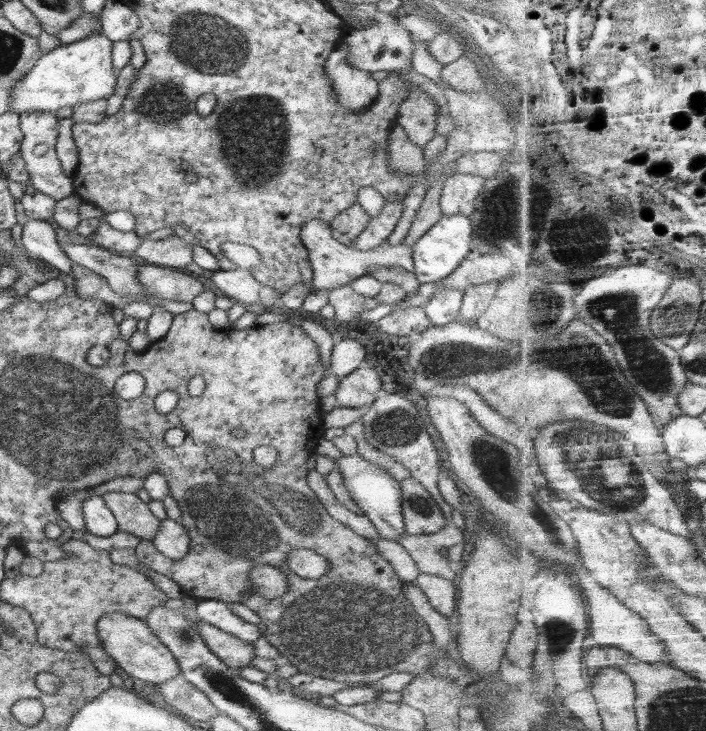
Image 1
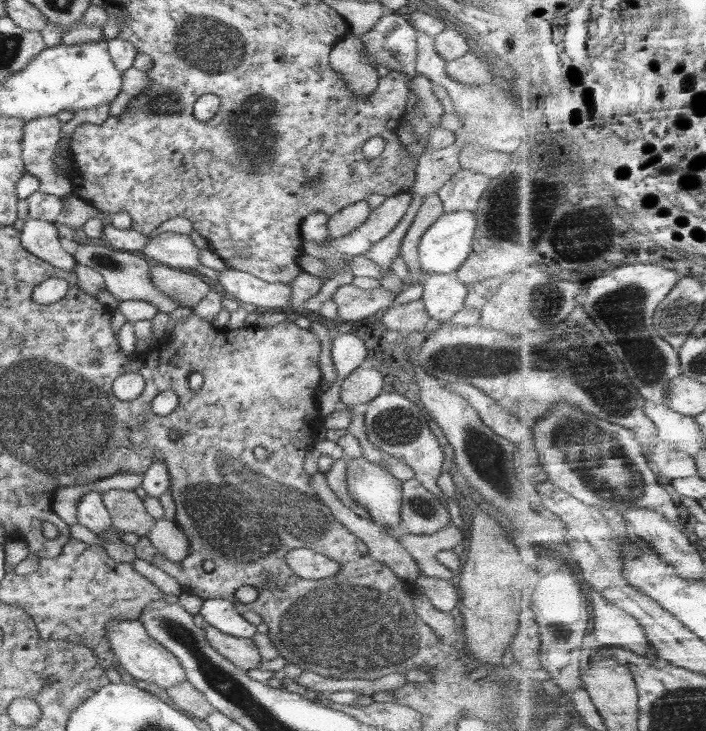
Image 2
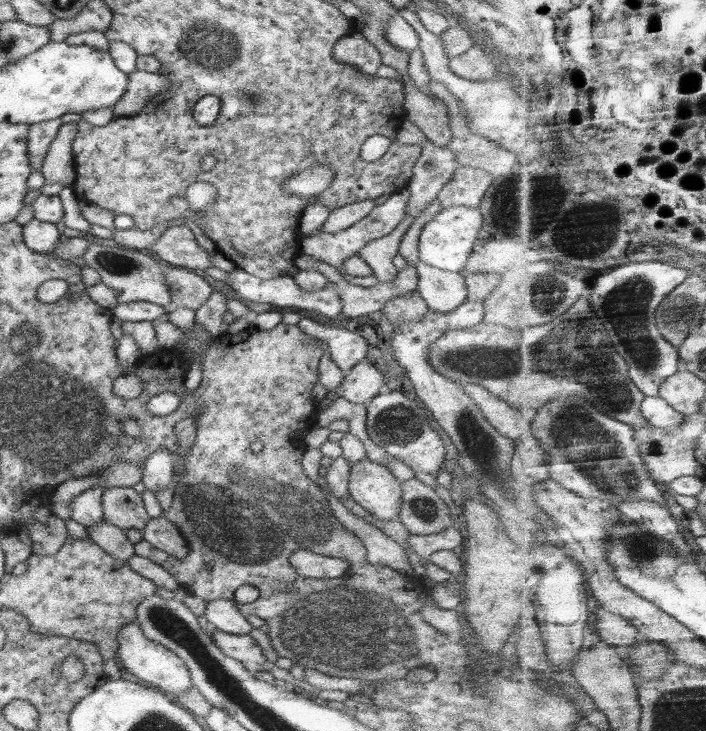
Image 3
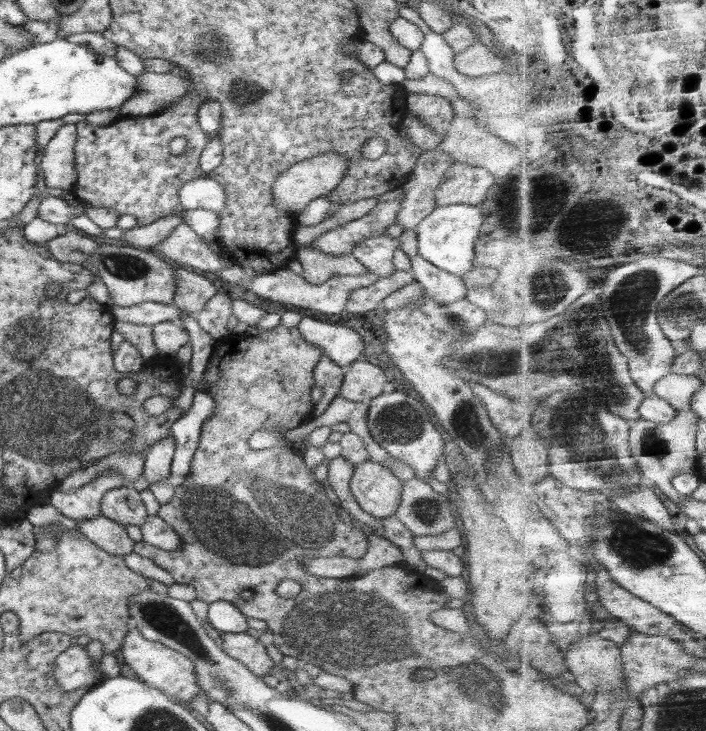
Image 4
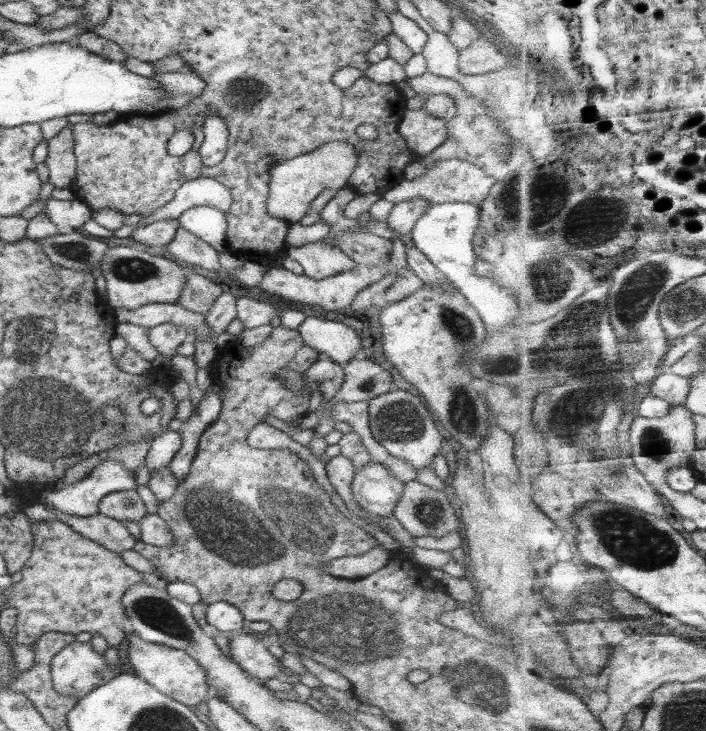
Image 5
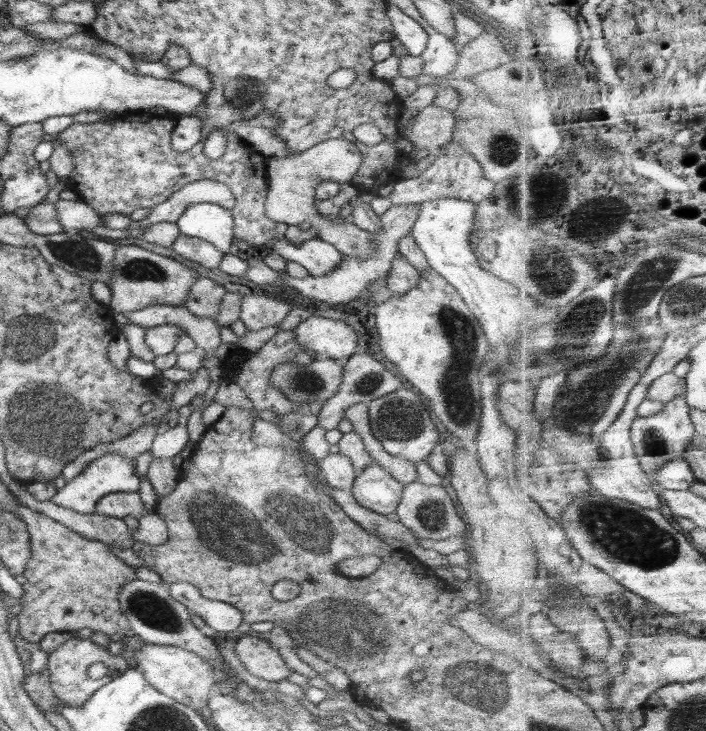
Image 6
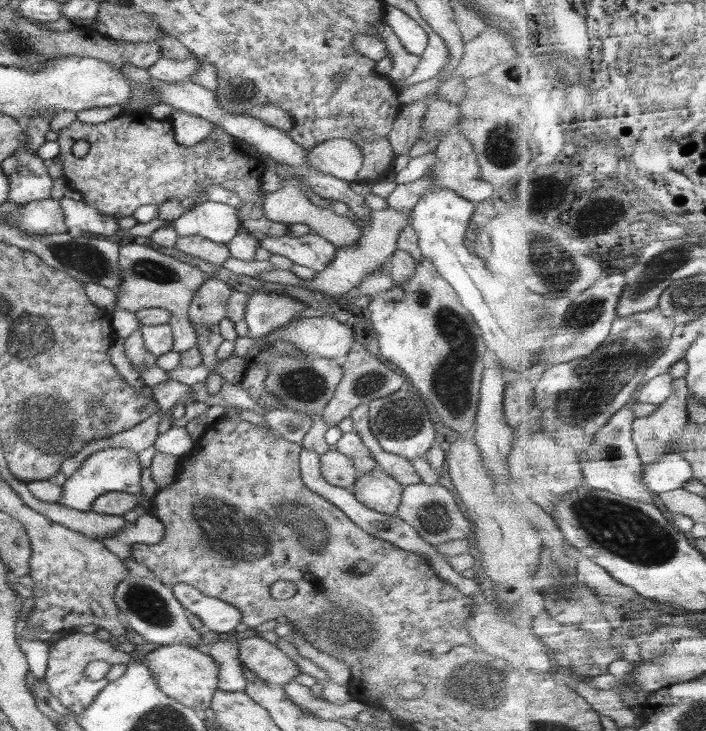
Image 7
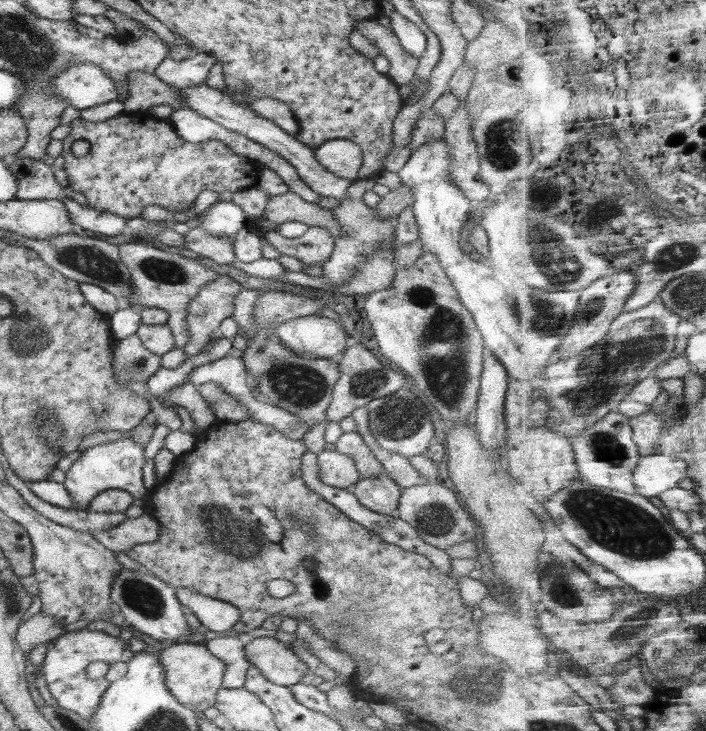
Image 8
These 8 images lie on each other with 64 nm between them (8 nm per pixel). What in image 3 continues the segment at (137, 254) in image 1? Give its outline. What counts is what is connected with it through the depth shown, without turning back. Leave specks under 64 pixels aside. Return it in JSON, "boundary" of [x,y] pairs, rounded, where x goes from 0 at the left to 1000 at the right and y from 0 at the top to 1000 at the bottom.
{"boundary":[[[263,308],[235,313],[208,345],[244,365],[289,369],[302,363],[299,350],[278,332],[275,319]]]}

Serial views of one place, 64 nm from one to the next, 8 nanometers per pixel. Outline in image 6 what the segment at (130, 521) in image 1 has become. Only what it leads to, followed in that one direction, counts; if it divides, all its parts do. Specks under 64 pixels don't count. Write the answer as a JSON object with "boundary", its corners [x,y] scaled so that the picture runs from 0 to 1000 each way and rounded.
{"boundary":[[[157,673],[135,689],[135,702],[174,710],[188,706],[197,710],[204,700],[204,688],[194,673]]]}

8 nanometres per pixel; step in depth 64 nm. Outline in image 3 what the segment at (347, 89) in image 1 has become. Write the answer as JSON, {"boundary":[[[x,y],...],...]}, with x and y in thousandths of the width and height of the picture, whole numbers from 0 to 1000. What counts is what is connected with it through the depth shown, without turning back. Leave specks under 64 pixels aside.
{"boundary":[[[507,41],[480,52],[470,74],[476,82],[503,90],[523,104],[537,104],[537,97],[544,93],[537,68]]]}

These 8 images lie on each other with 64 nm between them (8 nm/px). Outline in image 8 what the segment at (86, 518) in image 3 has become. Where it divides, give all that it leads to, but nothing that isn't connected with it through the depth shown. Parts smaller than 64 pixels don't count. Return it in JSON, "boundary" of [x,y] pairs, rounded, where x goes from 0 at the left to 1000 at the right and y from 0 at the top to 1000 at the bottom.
{"boundary":[[[186,590],[178,591],[178,599],[166,599],[125,613],[102,635],[93,647],[91,666],[99,676],[106,695],[123,696],[126,687],[144,672],[170,669],[183,673],[190,683],[205,683],[211,670],[204,666],[203,639],[208,629],[204,627],[204,610],[186,599]]]}

